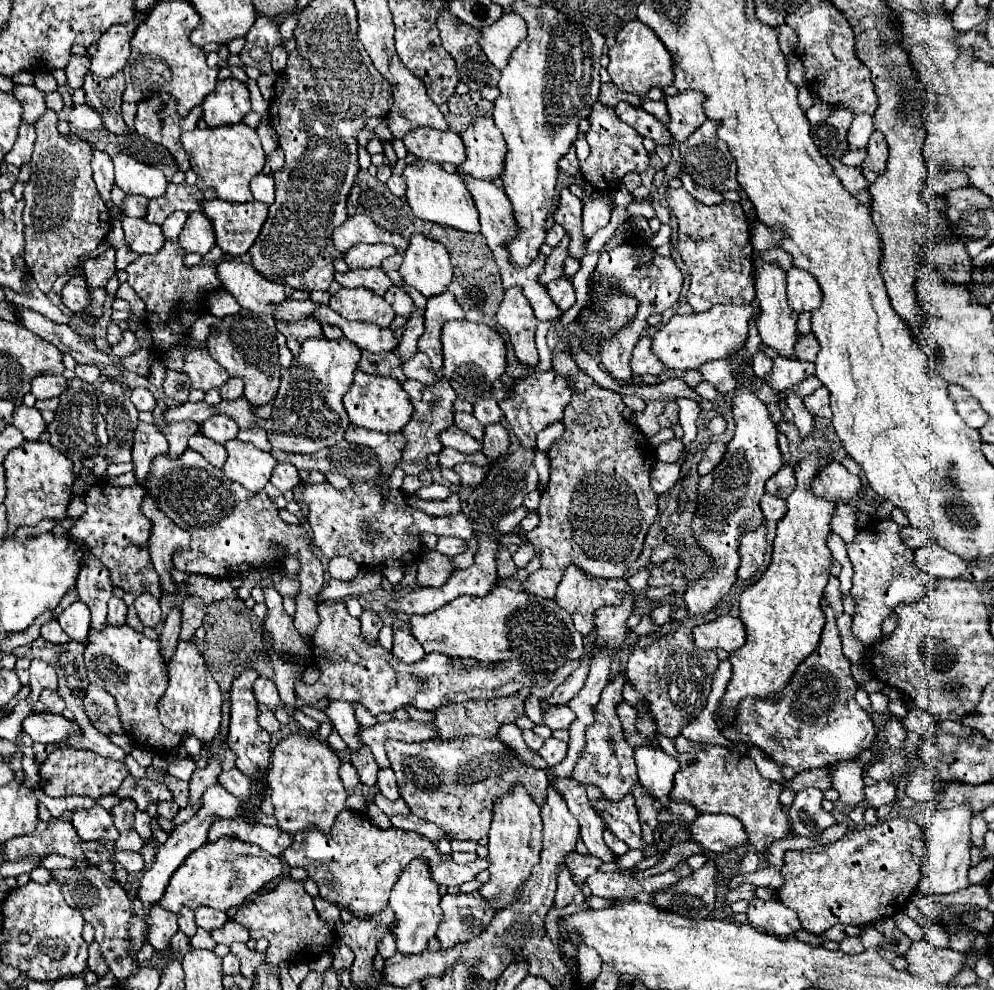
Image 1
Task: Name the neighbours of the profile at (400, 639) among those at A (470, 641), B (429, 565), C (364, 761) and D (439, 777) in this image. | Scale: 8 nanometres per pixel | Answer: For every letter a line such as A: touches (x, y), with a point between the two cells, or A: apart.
A: touches (417, 640)
B: apart
C: apart
D: apart

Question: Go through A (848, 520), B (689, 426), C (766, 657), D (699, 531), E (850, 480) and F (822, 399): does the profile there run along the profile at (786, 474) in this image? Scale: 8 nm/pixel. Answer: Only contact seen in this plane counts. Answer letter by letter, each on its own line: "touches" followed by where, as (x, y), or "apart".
A: apart
B: apart
C: touches (795, 483)
D: touches (770, 477)
E: apart
F: apart

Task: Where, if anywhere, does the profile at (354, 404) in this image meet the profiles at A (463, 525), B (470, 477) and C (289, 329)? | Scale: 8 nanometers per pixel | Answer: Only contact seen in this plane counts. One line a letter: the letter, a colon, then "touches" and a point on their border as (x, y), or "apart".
A: touches (374, 430)
B: apart
C: apart

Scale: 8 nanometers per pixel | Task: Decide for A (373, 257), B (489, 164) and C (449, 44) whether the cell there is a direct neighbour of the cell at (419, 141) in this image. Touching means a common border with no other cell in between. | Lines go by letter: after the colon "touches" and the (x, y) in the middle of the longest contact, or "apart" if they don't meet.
A: apart
B: touches (465, 150)
C: apart

